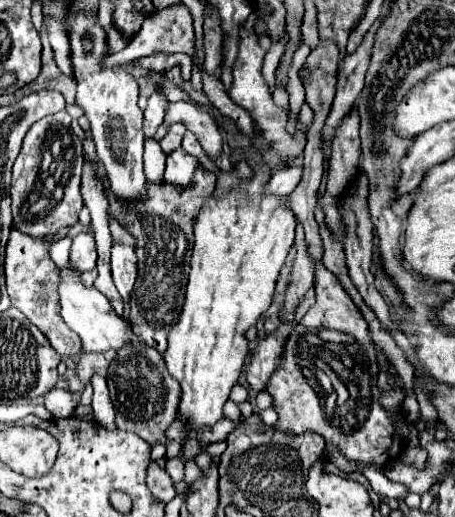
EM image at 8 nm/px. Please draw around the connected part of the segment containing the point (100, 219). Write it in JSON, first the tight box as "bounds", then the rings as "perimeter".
{"bounds":[82,163,124,315],"perimeter":[[[90,163],[84,165],[84,173],[82,173],[82,197],[86,207],[90,209],[92,215],[92,231],[96,237],[96,247],[98,247],[98,279],[94,281],[94,287],[98,291],[102,291],[114,311],[118,311],[118,315],[122,315],[124,311],[124,301],[118,295],[118,289],[112,283],[112,275],[110,275],[110,247],[112,247],[112,235],[108,229],[108,199],[104,193],[104,187],[100,183],[100,179],[94,175],[94,167]]]}

